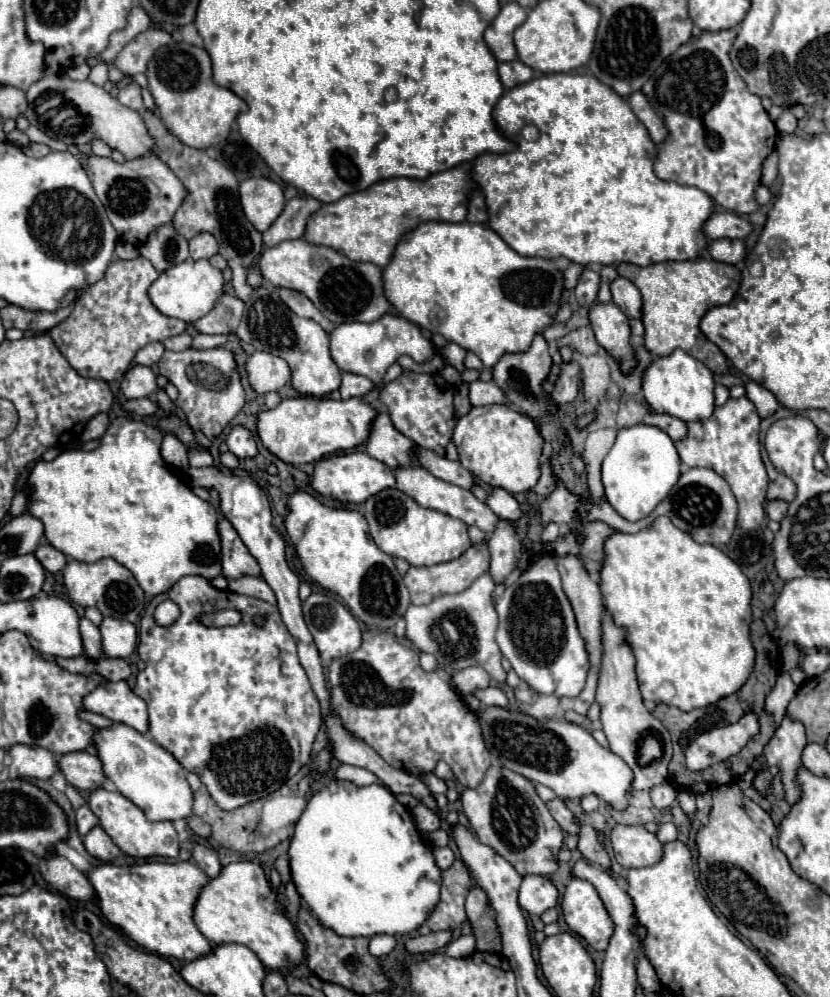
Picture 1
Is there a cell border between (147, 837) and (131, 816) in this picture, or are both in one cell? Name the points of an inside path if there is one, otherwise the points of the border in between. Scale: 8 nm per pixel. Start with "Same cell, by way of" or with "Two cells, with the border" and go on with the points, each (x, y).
Same cell, by way of (148, 833)

